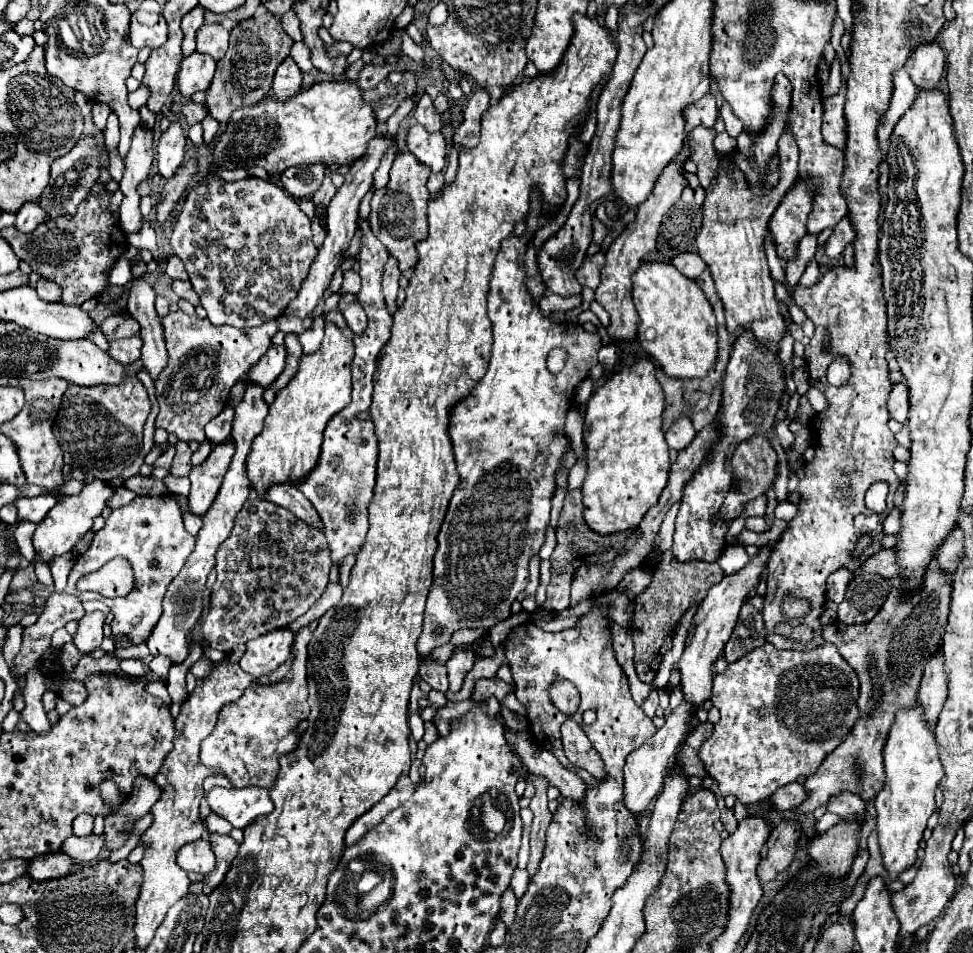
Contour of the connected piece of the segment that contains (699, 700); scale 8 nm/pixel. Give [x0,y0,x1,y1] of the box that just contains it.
[680,545,772,707]

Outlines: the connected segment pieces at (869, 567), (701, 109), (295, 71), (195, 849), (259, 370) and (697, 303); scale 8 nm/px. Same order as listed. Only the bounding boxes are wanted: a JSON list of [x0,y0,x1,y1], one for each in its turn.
[[860,549,900,579],[684,93,718,131],[272,57,302,99],[178,839,214,875],[248,345,286,387],[632,263,718,379]]

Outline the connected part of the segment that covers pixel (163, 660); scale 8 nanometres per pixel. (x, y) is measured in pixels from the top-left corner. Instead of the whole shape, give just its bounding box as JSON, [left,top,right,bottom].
[148,655,172,678]

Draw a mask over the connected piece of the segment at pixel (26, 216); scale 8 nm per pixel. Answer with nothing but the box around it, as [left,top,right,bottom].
[16,201,48,233]

